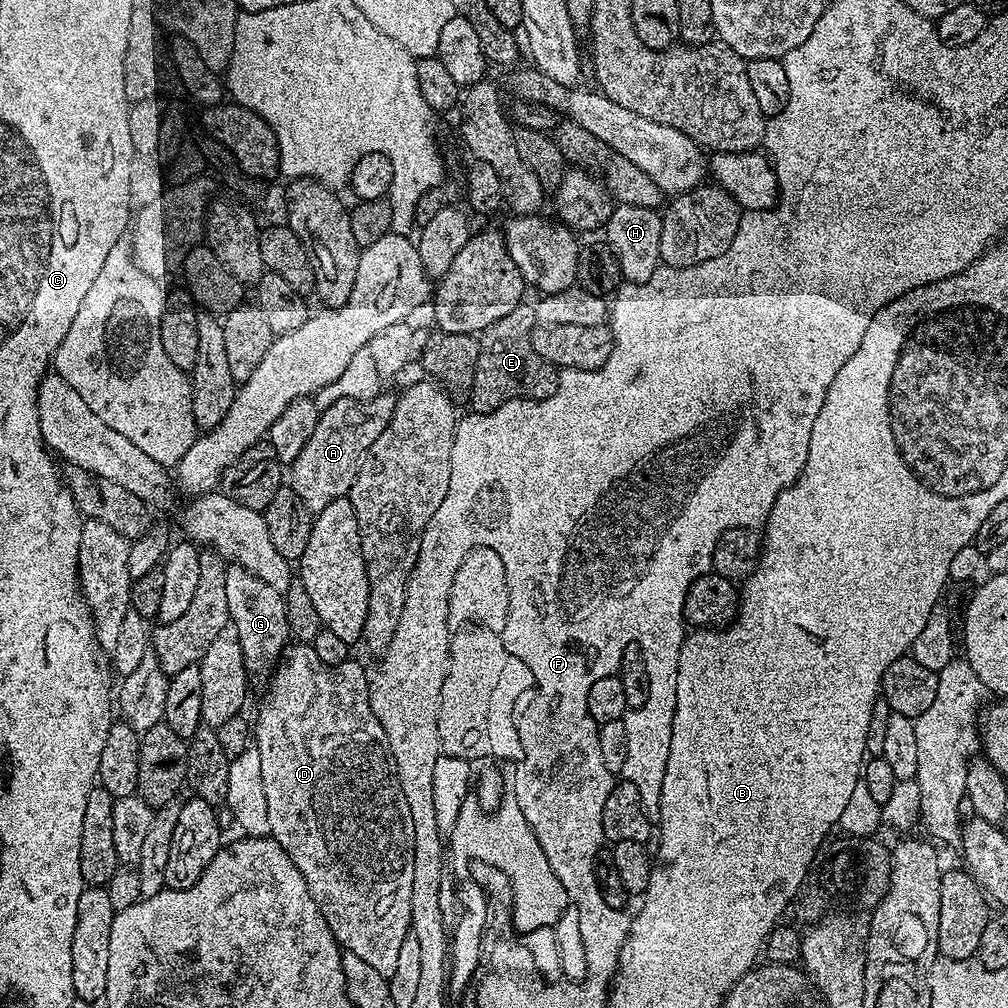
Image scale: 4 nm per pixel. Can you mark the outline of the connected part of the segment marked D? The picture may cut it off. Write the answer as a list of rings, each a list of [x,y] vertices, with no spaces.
[[[293,643],[285,651],[282,663],[271,673],[267,681],[268,693],[256,712],[254,720],[254,746],[260,755],[262,766],[262,786],[266,789],[266,812],[270,822],[270,835],[273,840],[280,843],[290,854],[294,866],[302,870],[306,878],[306,886],[310,886],[310,898],[318,902],[318,910],[322,910],[322,918],[326,918],[326,926],[334,934],[341,949],[350,954],[358,954],[362,962],[374,966],[378,974],[389,976],[394,974],[394,965],[398,963],[398,953],[402,942],[410,935],[412,930],[412,894],[414,880],[414,854],[416,853],[416,835],[414,826],[416,819],[412,816],[414,805],[406,802],[406,794],[400,785],[396,759],[390,750],[390,742],[386,738],[386,730],[374,718],[374,710],[370,706],[370,676],[364,673],[362,665],[356,658],[350,658],[338,666],[326,666],[318,654],[314,654],[311,644]]]

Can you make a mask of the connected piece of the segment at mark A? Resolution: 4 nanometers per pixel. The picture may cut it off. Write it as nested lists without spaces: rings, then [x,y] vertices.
[[[377,394],[370,400],[339,400],[334,406],[323,409],[318,418],[314,434],[302,447],[298,458],[290,465],[290,486],[309,512],[321,512],[334,498],[347,496],[358,478],[360,463],[374,446],[374,438],[386,430],[396,409],[397,397]]]

